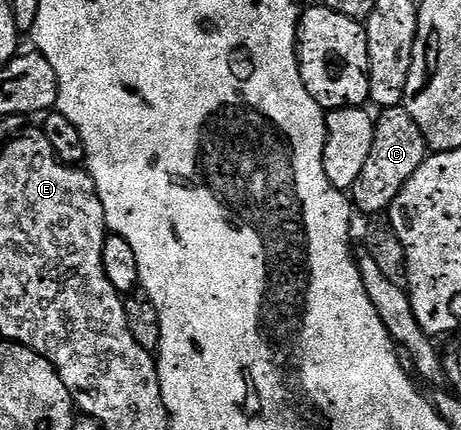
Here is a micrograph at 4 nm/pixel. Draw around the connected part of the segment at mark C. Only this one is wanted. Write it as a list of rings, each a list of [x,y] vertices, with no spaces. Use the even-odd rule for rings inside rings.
[[[404,108],[379,110],[375,118],[374,147],[370,147],[370,156],[362,166],[358,179],[354,179],[350,190],[350,200],[357,210],[367,215],[380,215],[391,209],[396,196],[406,187],[410,175],[422,167],[424,158],[430,150],[424,141],[422,131]]]

